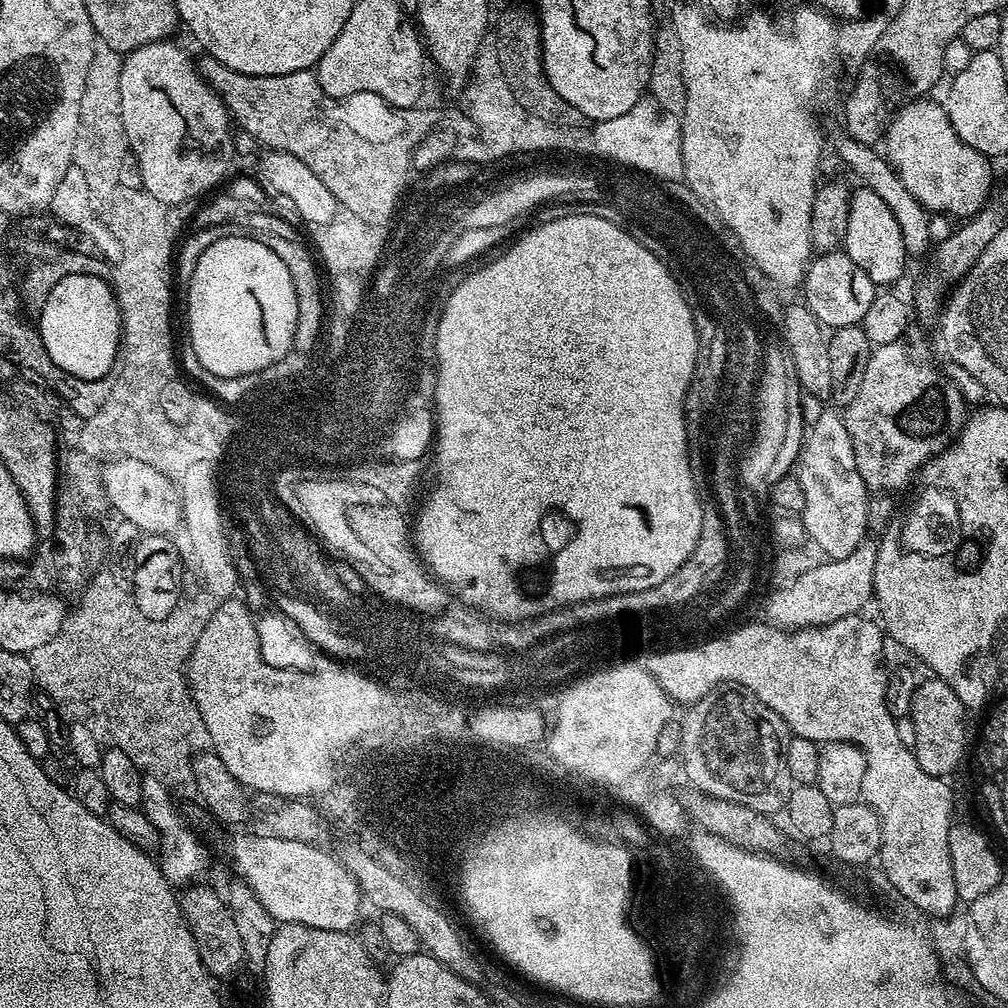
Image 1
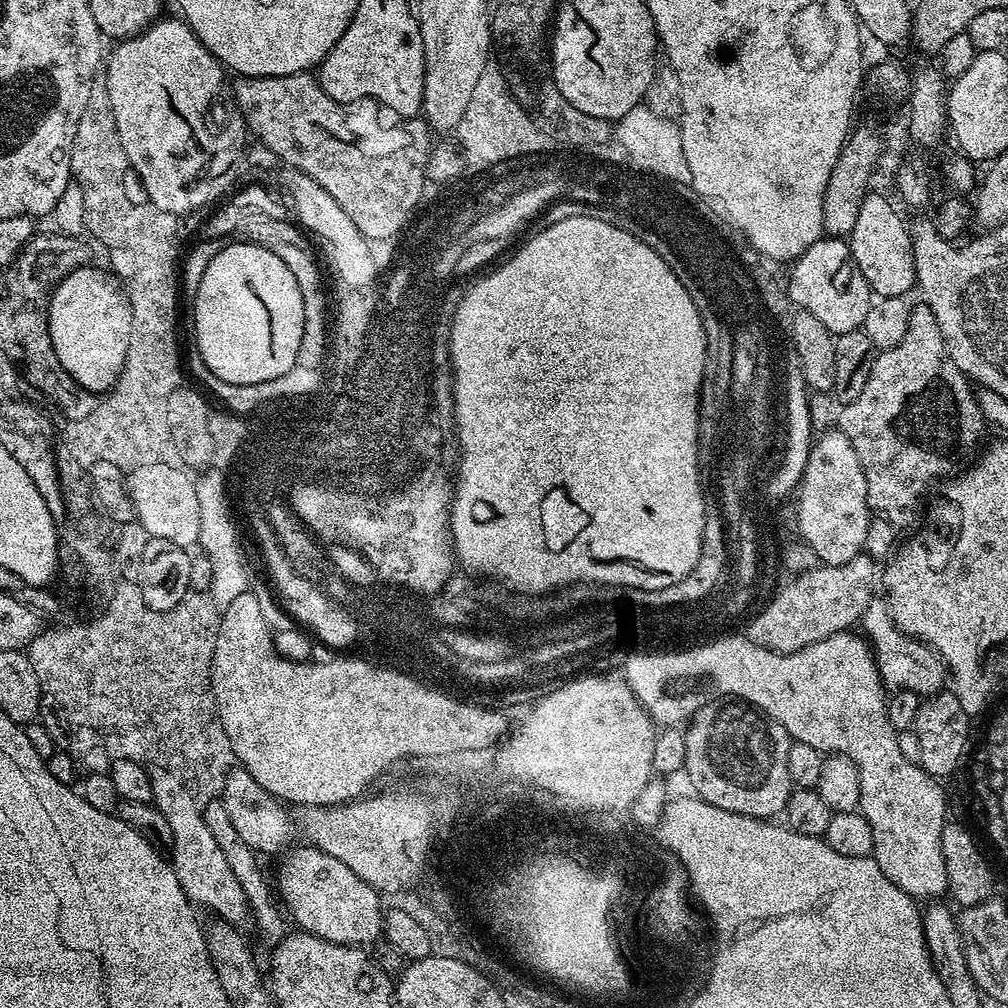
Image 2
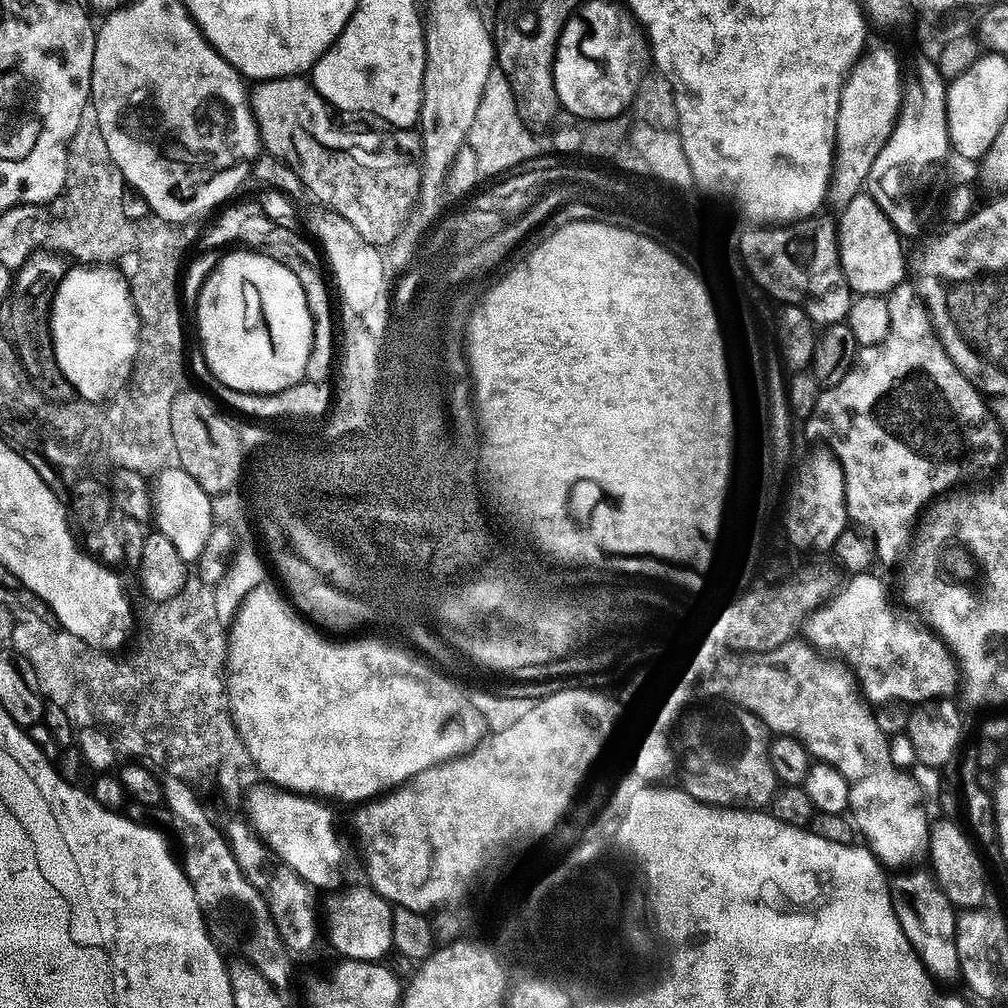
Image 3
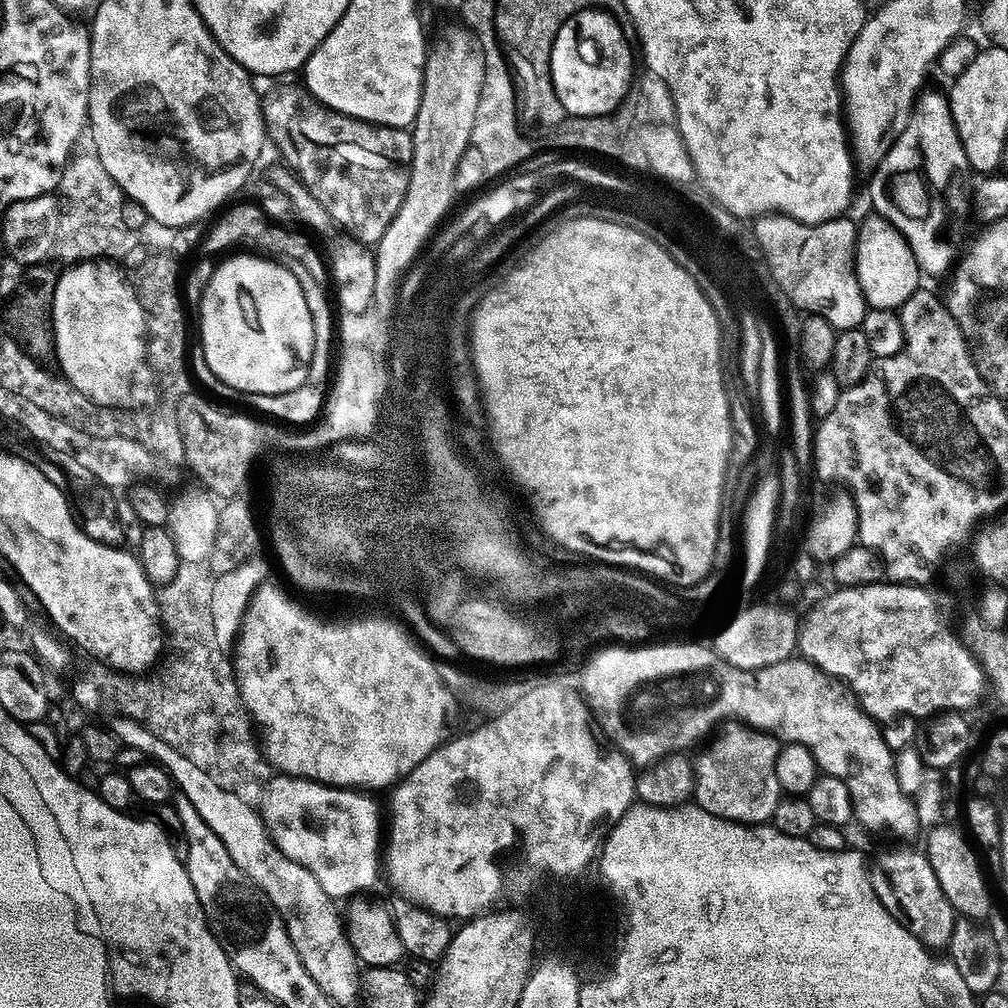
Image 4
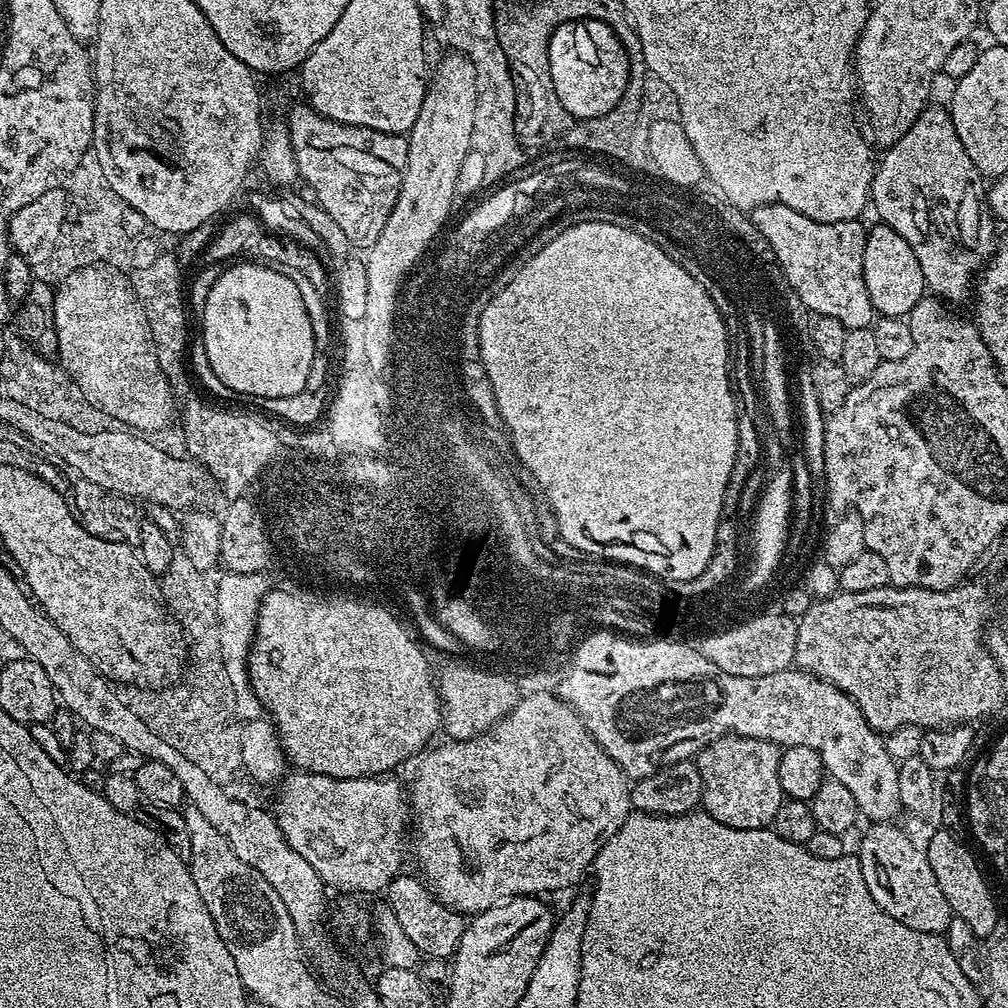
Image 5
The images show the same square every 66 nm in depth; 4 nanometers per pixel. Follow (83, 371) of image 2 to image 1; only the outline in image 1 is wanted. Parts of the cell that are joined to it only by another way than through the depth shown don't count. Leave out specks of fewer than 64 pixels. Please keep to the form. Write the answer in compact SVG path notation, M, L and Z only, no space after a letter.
M82 271L62 278L50 290L44 307L39 309L38 327L42 342L46 342L46 350L62 370L74 374L83 380L97 380L107 374L114 366L116 353L122 345L120 320L116 317L116 307L108 289L99 280L88 280L88 274Z

